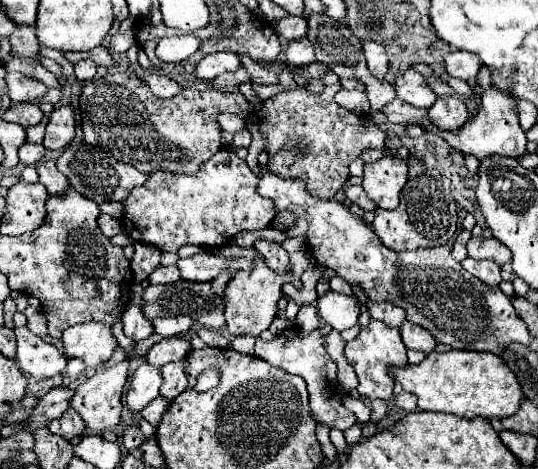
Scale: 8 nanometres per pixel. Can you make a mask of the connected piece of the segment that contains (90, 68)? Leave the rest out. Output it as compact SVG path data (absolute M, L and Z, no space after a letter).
M85 59L85 61L79 61L75 65L75 77L79 81L91 81L97 73L97 65L91 61L91 59Z

